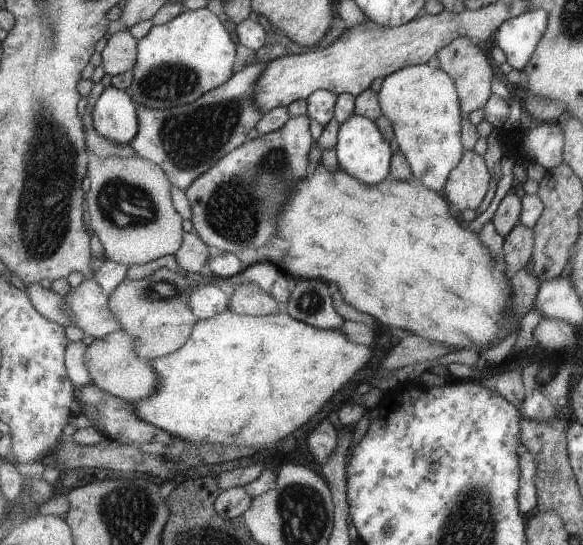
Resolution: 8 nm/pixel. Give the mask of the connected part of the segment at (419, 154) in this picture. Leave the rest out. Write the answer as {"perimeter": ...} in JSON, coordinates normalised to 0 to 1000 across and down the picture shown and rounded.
{"perimeter":[[[741,116],[696,121],[660,141],[648,169],[655,209],[671,222],[684,277],[698,290],[708,330],[760,354],[774,312],[792,295],[794,206],[779,145]]]}

